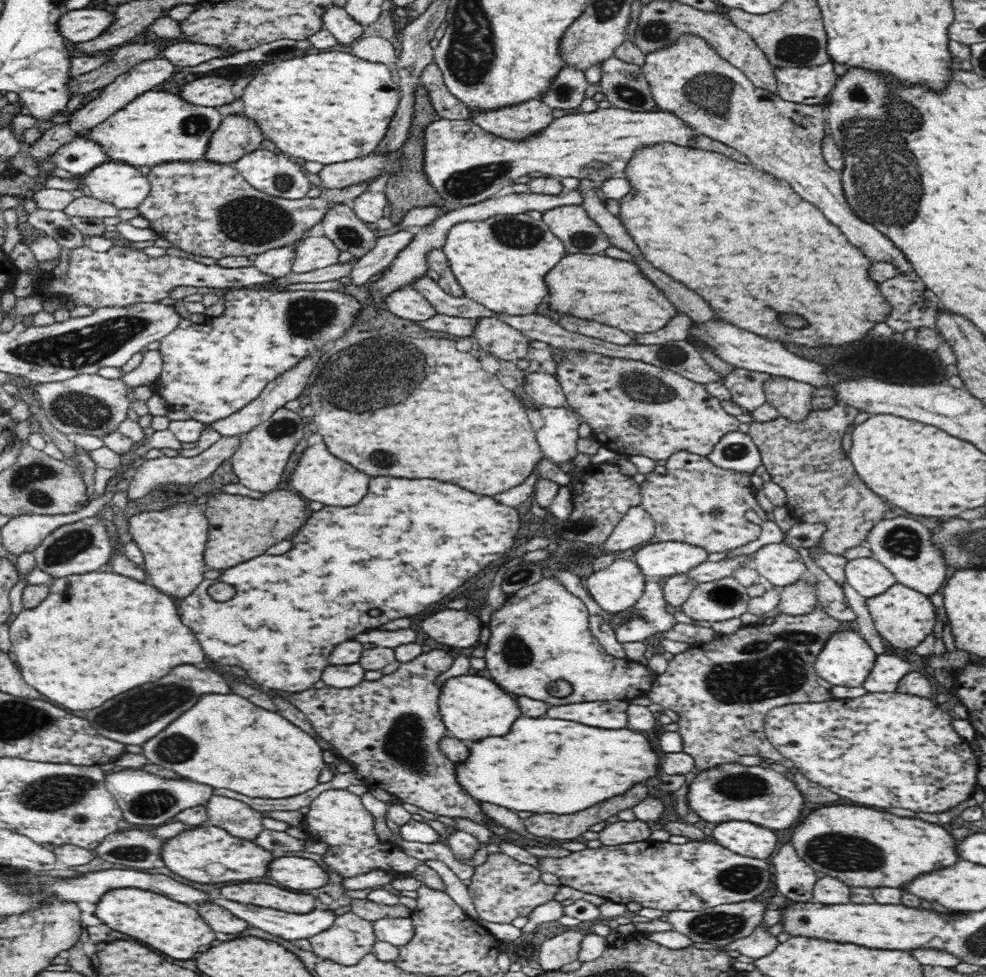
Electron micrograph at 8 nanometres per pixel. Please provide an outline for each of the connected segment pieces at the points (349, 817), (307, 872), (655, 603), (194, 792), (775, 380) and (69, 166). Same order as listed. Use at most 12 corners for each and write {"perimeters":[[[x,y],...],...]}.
{"perimeters":[[[326,789],[304,818],[307,839],[343,879],[422,864],[380,841],[361,798]],[[273,859],[266,877],[291,891],[328,884],[316,862]],[[664,579],[644,582],[618,642],[645,641],[677,623],[663,600]],[[145,769],[105,775],[123,819],[161,826],[212,787]],[[772,375],[766,403],[794,422],[812,411],[810,384]],[[76,136],[56,150],[57,168],[82,177],[112,160],[97,142]]]}

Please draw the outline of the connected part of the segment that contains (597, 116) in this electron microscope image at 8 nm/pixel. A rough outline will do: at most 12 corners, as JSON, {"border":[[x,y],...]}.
{"border":[[670,112],[562,116],[525,141],[468,120],[425,130],[447,210],[532,172],[596,188],[641,148],[689,146]]}

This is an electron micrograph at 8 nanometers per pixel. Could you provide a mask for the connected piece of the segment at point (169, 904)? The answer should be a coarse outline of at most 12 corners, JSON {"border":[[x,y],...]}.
{"border":[[110,890],[96,916],[176,960],[215,938],[190,906]]}

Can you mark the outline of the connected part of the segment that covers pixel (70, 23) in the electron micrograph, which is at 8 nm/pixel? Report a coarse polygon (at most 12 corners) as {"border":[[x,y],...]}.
{"border":[[84,7],[57,23],[66,40],[101,37],[115,20],[111,11]]}

